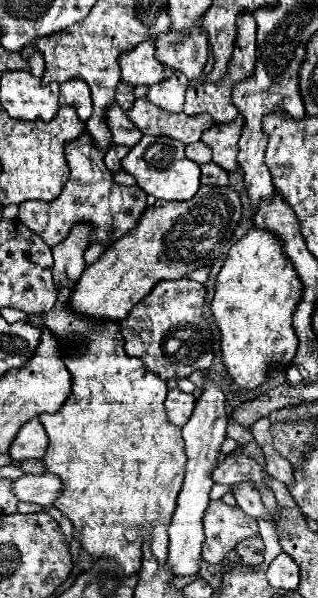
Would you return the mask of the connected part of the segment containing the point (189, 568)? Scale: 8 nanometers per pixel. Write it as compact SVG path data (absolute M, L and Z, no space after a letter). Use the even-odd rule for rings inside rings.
M204 379L204 389L200 399L196 401L194 413L190 417L190 421L182 427L182 437L186 441L186 479L182 485L182 491L178 493L178 507L172 515L172 523L168 527L168 535L170 535L170 547L168 547L168 563L174 571L176 577L188 577L188 575L196 575L198 573L198 563L202 559L200 549L204 543L204 531L202 531L202 515L208 507L210 501L210 489L214 485L212 481L212 471L218 465L218 457L220 457L220 447L226 439L226 423L228 423L228 415L226 415L226 397L224 393L210 381Z

